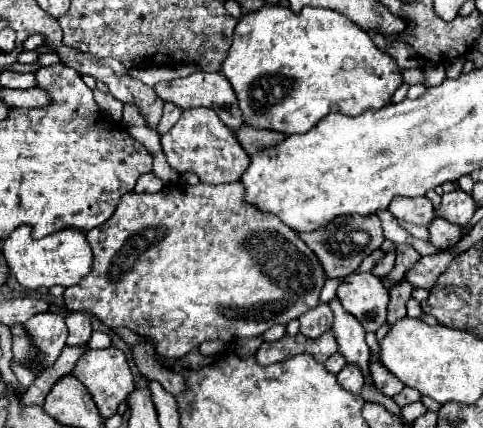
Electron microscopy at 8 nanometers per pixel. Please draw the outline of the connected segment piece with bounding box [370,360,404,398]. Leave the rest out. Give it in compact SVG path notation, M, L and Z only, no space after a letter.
M374 360L372 364L370 364L370 372L372 372L372 380L374 380L374 386L376 386L376 390L380 390L384 396L396 396L398 392L402 392L402 388L404 388L404 384L392 374L392 372L388 372L378 360Z

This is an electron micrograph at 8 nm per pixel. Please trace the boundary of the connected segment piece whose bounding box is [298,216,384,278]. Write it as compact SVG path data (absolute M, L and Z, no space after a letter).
M342 216L342 220L332 220L332 224L326 224L326 228L318 228L318 232L300 232L298 236L318 256L328 278L344 278L348 274L356 272L356 268L362 262L362 256L368 256L370 252L378 250L380 244L384 242L380 220L376 222L374 230L364 230L364 234L366 234L364 242L362 242L362 238L356 238L358 232L362 232L362 216Z

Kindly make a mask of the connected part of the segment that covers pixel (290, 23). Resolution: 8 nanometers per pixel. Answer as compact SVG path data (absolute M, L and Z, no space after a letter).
M266 4L264 8L260 8L258 12L252 12L252 14L246 14L238 20L236 24L236 30L234 30L234 42L230 46L230 52L228 52L228 58L224 60L222 68L220 68L220 74L232 84L234 92L236 92L236 98L240 102L240 110L242 110L242 116L244 116L244 124L252 126L252 128L266 128L266 130L276 130L276 132L282 132L282 134L304 134L308 132L312 126L316 126L326 114L332 112L332 108L338 108L340 114L346 114L346 116L358 116L366 110L378 110L382 106L388 106L390 104L390 96L396 92L396 88L402 84L402 74L400 74L400 68L396 64L396 60L392 56L388 56L386 52L382 52L368 36L368 32L364 32L360 26L356 26L352 20L348 20L346 16L342 16L340 12L334 12L334 10L326 10L326 8L302 8L302 12L292 12L290 8L282 8L282 6L272 6L272 4Z

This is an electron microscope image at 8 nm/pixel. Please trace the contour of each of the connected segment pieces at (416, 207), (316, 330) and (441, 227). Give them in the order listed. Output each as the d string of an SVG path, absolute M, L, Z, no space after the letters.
M422 196L422 198L394 198L390 202L390 208L388 208L396 218L400 220L406 220L406 222L414 222L414 224L424 224L428 226L430 220L434 218L434 208L432 208L432 202Z
M318 304L318 308L312 308L310 312L306 312L306 316L300 316L298 322L300 322L300 334L304 334L308 338L318 338L326 330L332 328L330 306Z
M436 218L432 220L430 224L430 234L432 234L432 244L440 250L446 250L450 246L454 246L460 238L462 238L462 226L458 224L450 224L442 218Z

